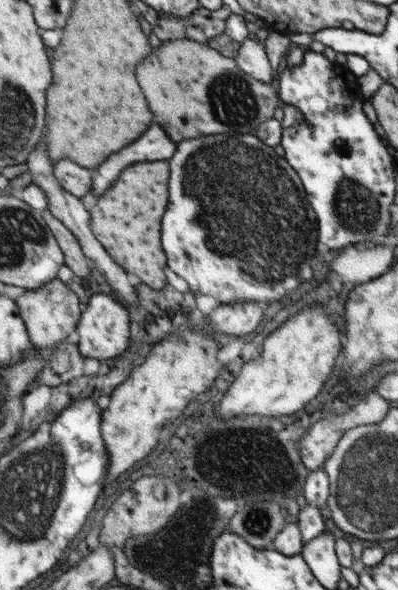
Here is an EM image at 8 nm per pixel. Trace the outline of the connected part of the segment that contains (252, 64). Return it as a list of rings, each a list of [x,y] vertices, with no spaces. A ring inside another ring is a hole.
[[[244,39],[239,44],[238,54],[233,60],[236,63],[236,68],[242,70],[243,74],[248,74],[254,80],[264,82],[264,84],[273,82],[273,72],[270,69],[261,41]]]

